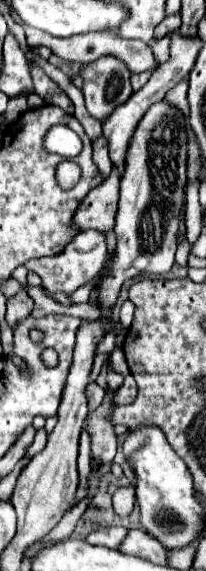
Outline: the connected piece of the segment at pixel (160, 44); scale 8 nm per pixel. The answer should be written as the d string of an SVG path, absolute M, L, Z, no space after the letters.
M165 35L163 39L159 39L155 45L153 45L153 53L157 59L167 59L169 57L169 37L171 35Z

